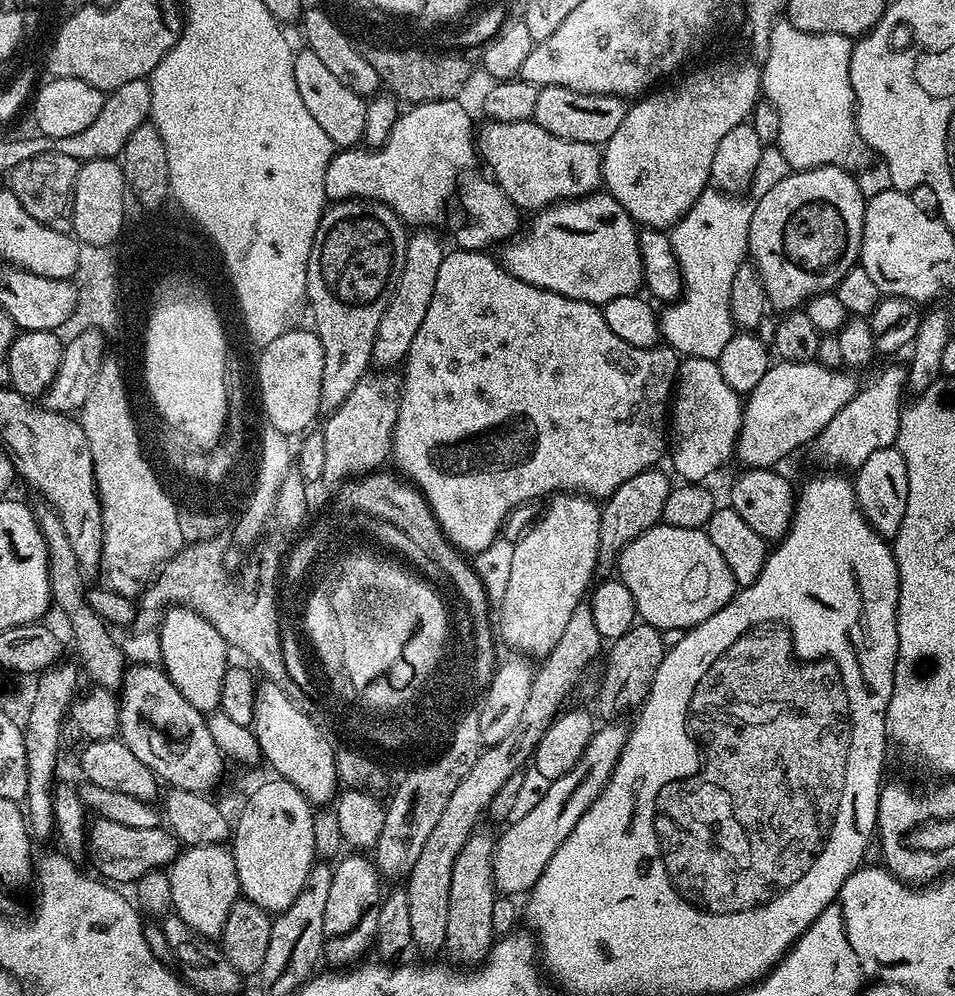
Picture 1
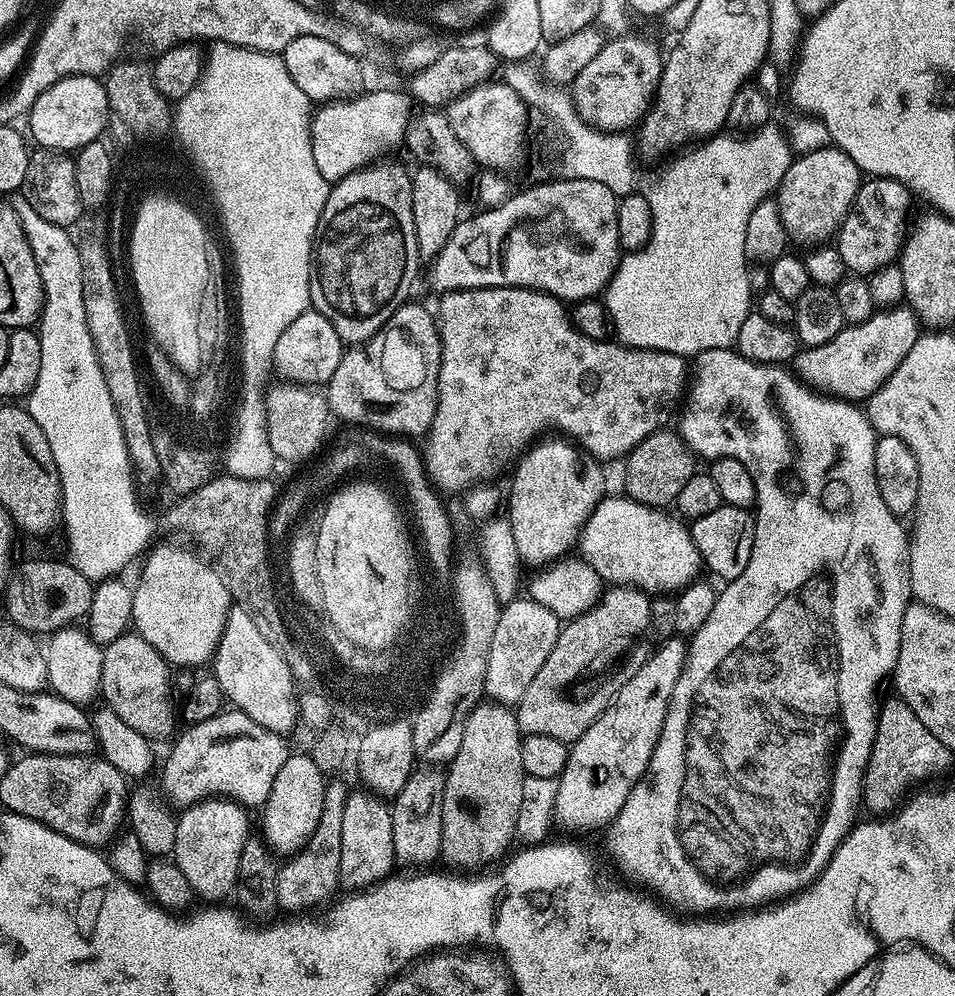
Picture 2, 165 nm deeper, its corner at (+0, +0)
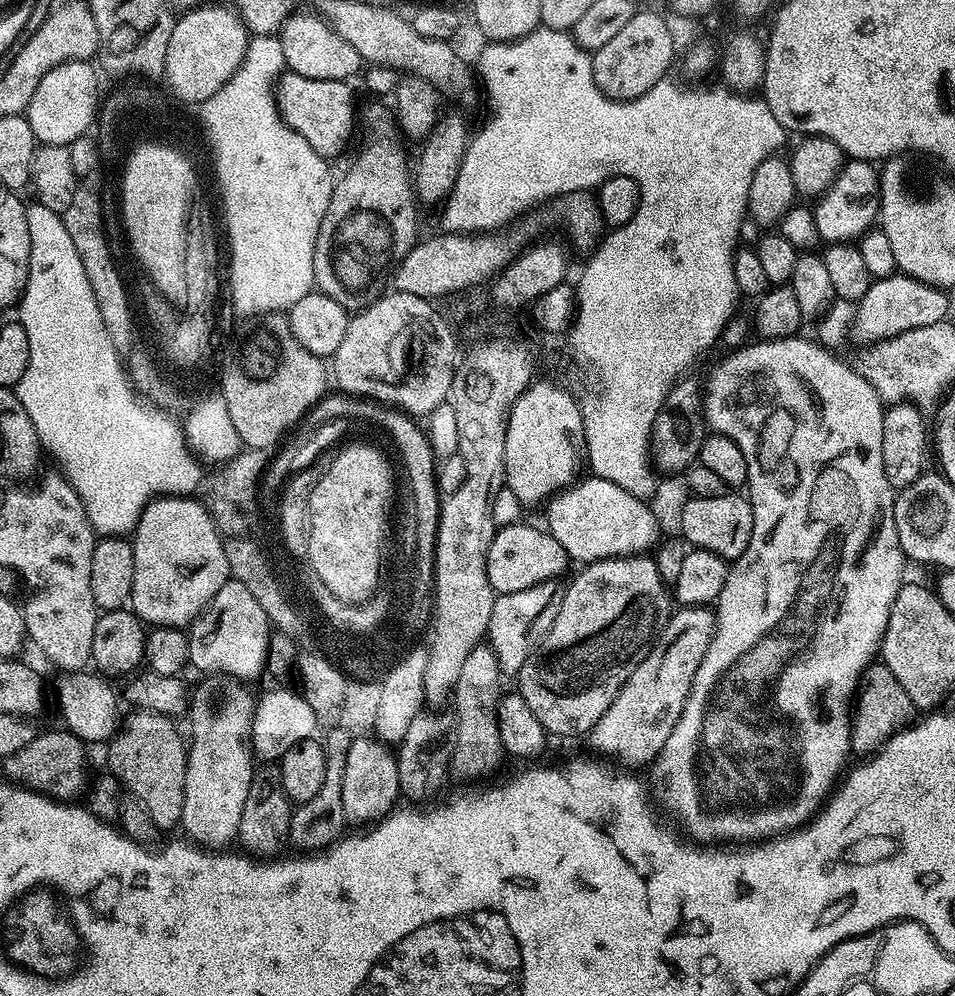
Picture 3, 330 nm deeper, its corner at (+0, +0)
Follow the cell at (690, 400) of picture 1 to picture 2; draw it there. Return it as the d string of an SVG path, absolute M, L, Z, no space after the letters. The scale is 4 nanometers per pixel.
M708 348L705 352L699 352L695 356L693 364L696 365L693 368L691 365L690 383L687 385L686 395L683 397L682 407L678 412L678 420L680 416L678 431L684 441L687 442L690 451L697 457L703 458L705 456L705 461L708 462L721 460L723 456L726 458L738 458L738 462L742 462L742 466L746 466L746 470L754 478L756 502L754 505L754 523L752 525L752 553L750 554L750 562L746 562L746 570L742 570L742 574L738 574L738 578L727 581L723 585L724 589L722 587L719 589L714 602L714 610L710 610L710 618L706 618L704 625L691 637L690 643L686 648L684 668L681 670L679 678L676 679L672 696L669 698L668 713L664 718L664 725L660 731L658 742L652 751L648 768L644 772L644 777L630 790L622 810L618 810L618 814L612 819L612 823L607 825L606 833L608 832L608 856L616 863L617 870L628 879L625 881L639 886L645 893L651 894L657 901L663 902L669 909L675 910L677 913L691 914L696 918L704 918L709 914L739 914L749 910L759 910L765 906L771 906L783 901L789 896L796 895L797 892L801 892L803 888L816 881L817 876L823 872L825 866L830 862L830 858L835 854L837 846L852 831L858 820L856 811L861 811L862 808L864 771L866 770L866 762L870 758L870 750L874 746L876 713L878 711L876 691L879 690L880 683L884 679L887 681L896 669L896 663L899 658L903 614L913 599L913 595L912 587L910 586L910 570L908 569L910 566L910 554L908 553L910 532L906 527L905 521L901 517L895 516L890 510L890 506L886 506L886 502L882 502L882 494L878 494L878 480L874 478L874 446L878 439L878 433L872 429L872 424L868 421L867 415L861 409L859 412L856 409L859 407L855 403L838 400L827 394L812 391L808 385L800 383L799 379L789 369L788 373L787 367L778 364L755 364L753 360L747 360L746 357L740 355L739 352L732 348Z

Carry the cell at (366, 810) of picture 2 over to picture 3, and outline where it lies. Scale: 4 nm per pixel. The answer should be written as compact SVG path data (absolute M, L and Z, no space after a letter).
M360 734L353 739L342 785L342 804L345 817L349 821L357 820L357 825L368 826L377 820L383 820L397 807L396 799L401 799L398 778L397 753L392 752L384 740L372 734Z

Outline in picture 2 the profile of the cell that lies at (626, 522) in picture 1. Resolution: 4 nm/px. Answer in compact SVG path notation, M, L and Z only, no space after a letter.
M661 430L650 434L650 438L642 438L634 450L623 457L624 488L623 495L640 504L653 506L668 506L678 498L686 478L697 471L697 457L688 448L687 442L680 436L679 431Z

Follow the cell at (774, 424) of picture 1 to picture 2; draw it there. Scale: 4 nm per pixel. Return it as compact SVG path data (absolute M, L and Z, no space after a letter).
M896 310L877 311L866 322L845 326L832 341L828 341L824 345L801 347L794 359L795 375L800 383L808 385L814 392L849 402L867 401L868 397L880 389L882 382L886 382L890 378L890 374L894 374L894 370L898 370L898 362L902 355L902 344L900 348L900 340L896 337L899 332L900 316Z

